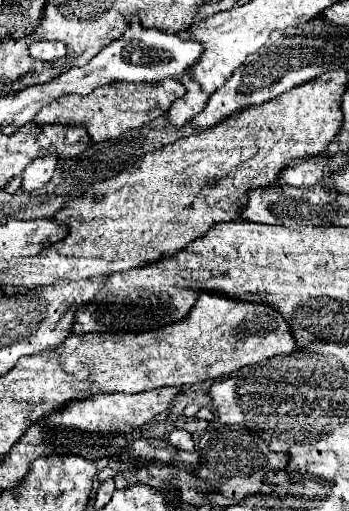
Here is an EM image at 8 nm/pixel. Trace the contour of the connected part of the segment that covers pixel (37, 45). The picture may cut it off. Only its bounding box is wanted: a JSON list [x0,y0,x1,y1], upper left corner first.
[30,42,66,60]

